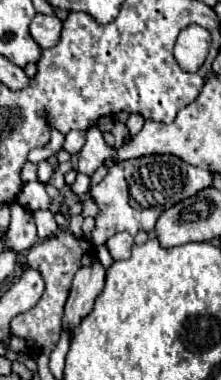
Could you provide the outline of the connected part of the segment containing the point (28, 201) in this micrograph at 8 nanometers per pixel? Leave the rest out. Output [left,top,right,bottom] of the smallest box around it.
[16,182,52,212]

